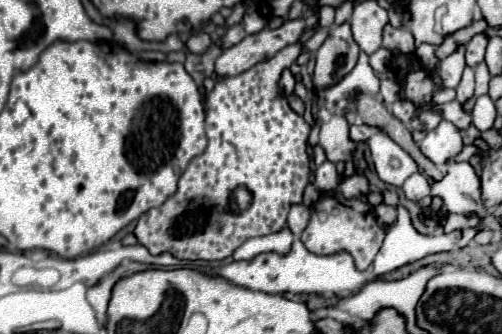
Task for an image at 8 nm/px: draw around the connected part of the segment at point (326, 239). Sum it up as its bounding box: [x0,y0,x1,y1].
[301,192,385,270]

